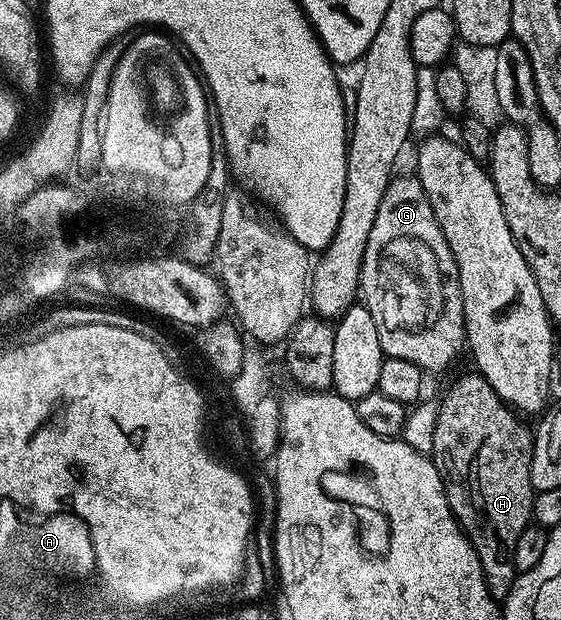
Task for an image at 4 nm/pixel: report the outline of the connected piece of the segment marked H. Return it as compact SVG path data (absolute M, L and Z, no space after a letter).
M479 374L465 376L449 392L445 401L440 401L437 429L434 434L436 447L445 455L443 472L448 483L457 487L461 496L469 500L450 499L449 509L462 532L468 536L477 552L479 562L483 566L483 574L487 582L487 590L494 600L503 602L512 590L513 583L519 575L515 566L515 542L519 542L519 534L530 527L533 515L533 498L535 489L531 482L531 462L533 461L532 431L525 429L514 411L505 401L495 394L491 385Z

